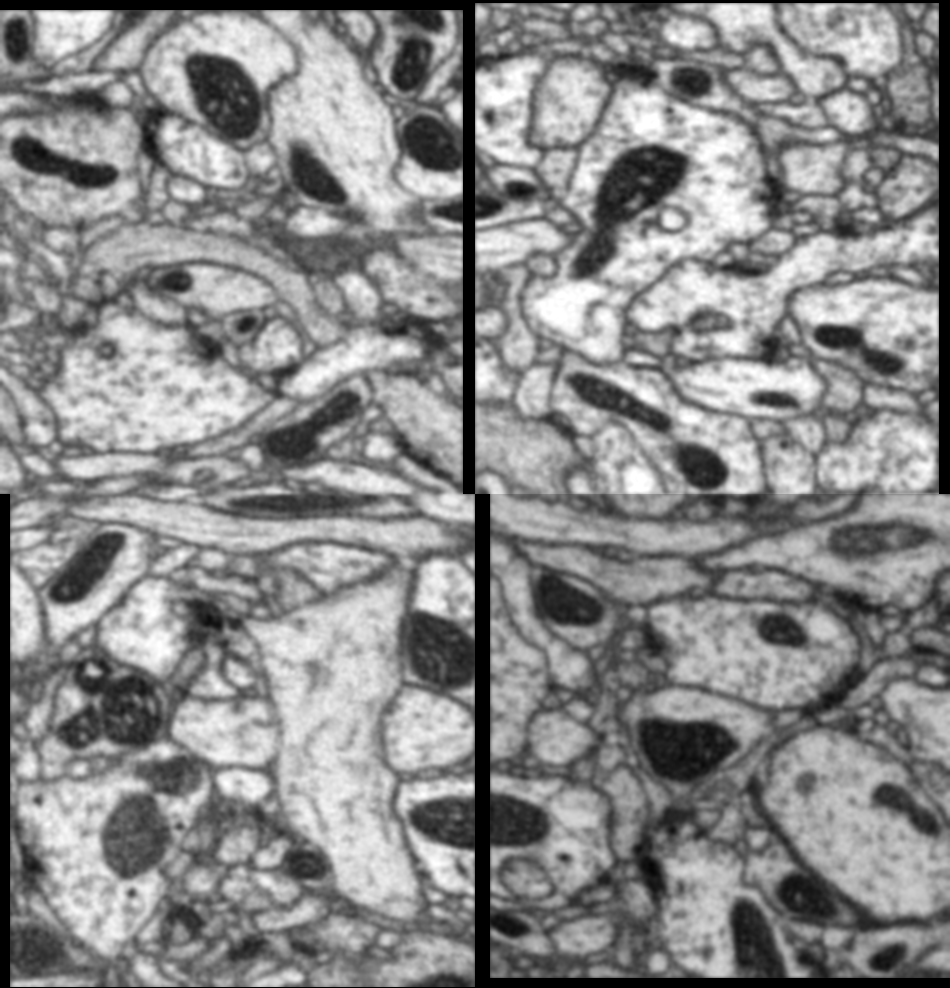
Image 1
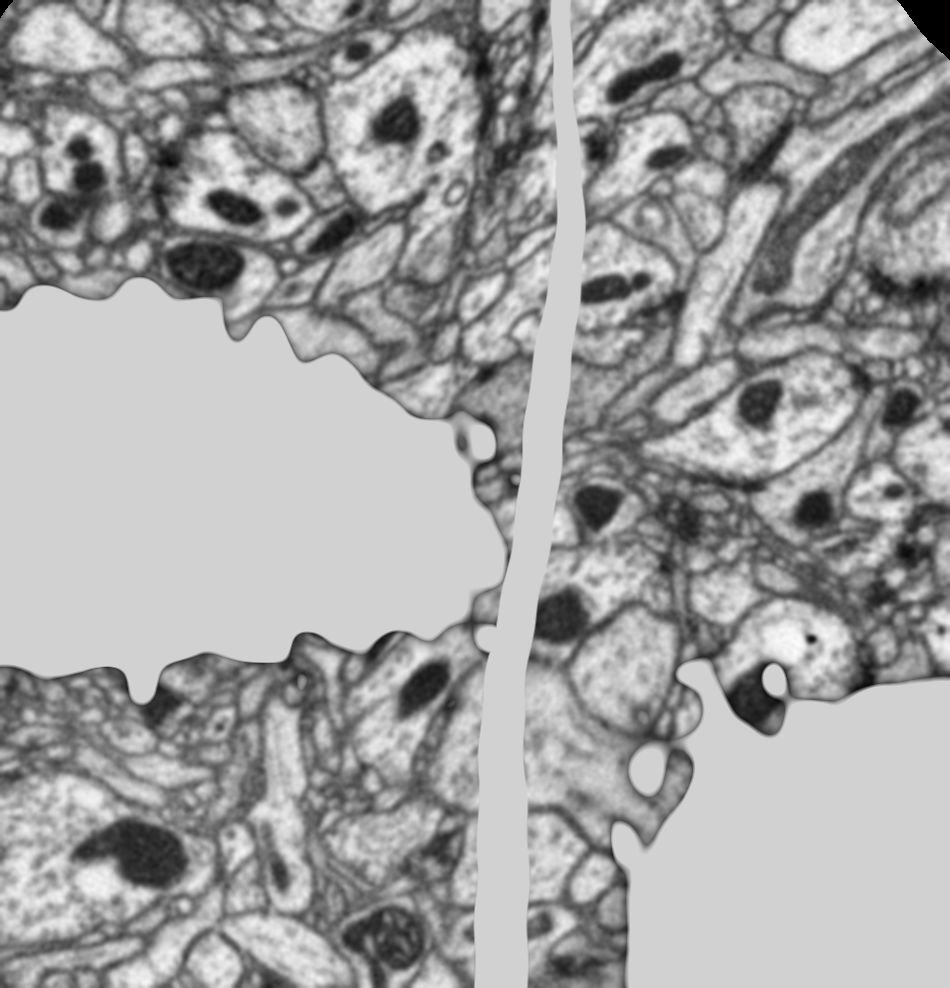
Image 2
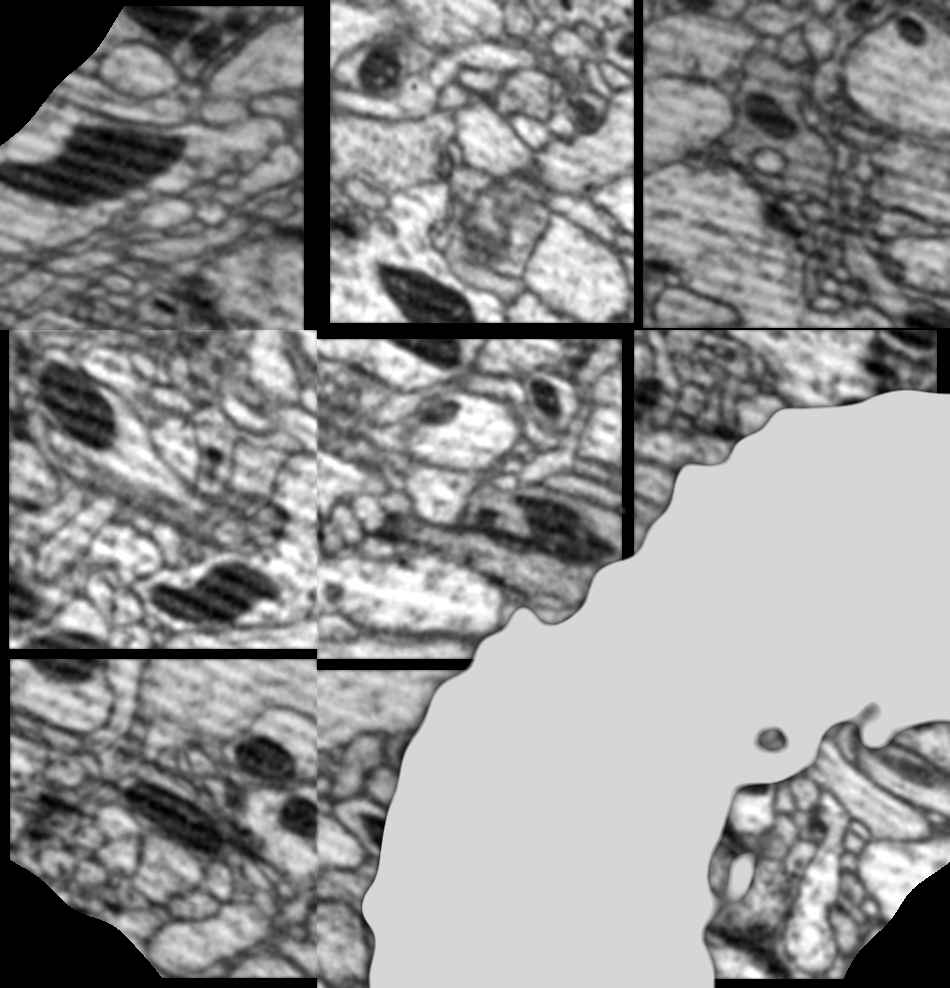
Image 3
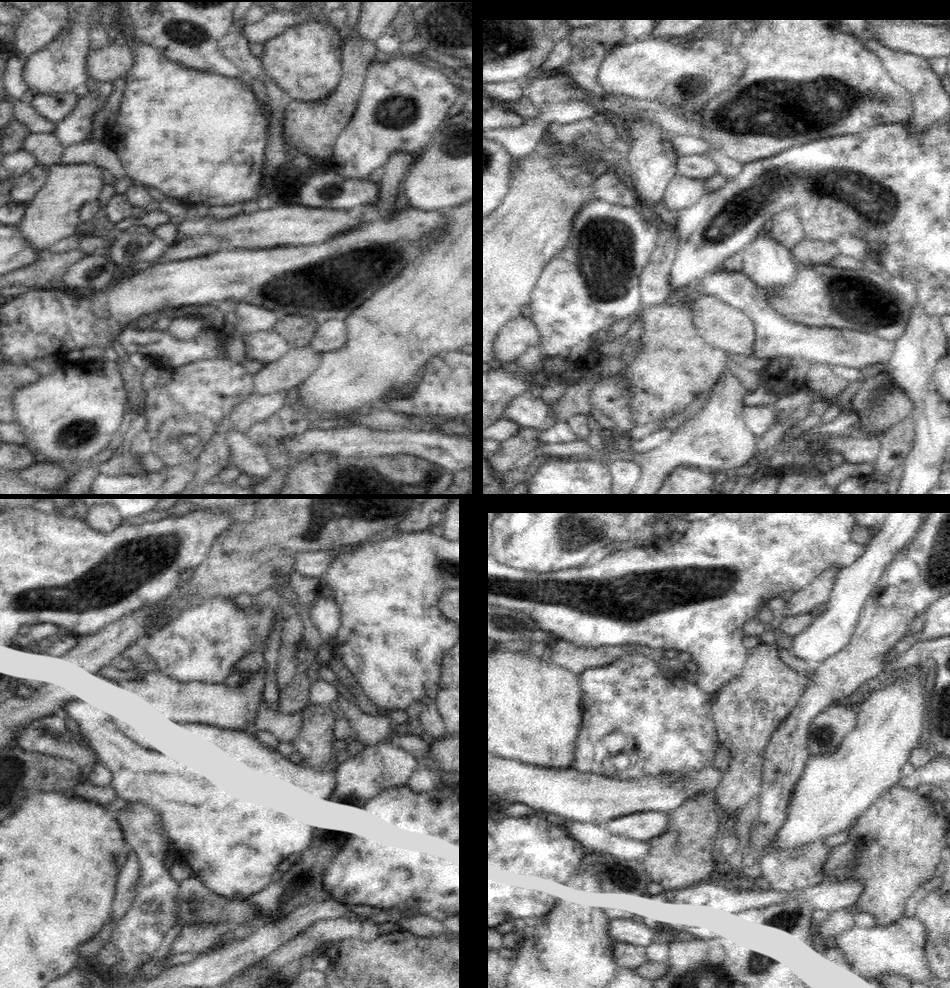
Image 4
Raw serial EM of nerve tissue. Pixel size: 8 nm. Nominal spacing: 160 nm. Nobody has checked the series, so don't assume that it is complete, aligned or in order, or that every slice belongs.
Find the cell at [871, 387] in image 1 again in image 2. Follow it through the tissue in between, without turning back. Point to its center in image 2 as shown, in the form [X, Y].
[739, 66]

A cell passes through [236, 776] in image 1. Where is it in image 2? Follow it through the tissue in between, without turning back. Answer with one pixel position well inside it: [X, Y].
[598, 873]

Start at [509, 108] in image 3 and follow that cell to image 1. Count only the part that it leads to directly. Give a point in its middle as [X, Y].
[236, 847]

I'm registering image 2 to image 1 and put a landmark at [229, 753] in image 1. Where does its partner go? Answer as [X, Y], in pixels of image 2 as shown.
[537, 884]

